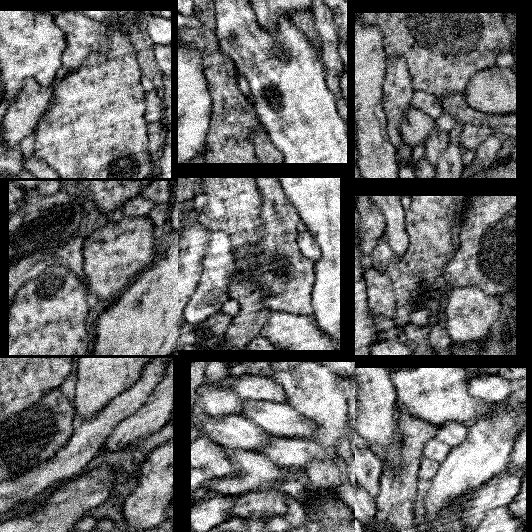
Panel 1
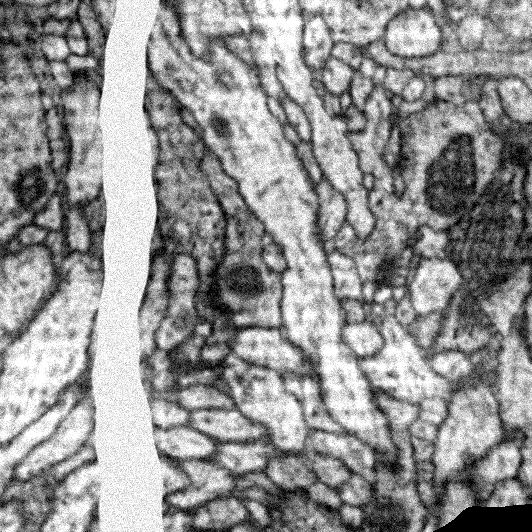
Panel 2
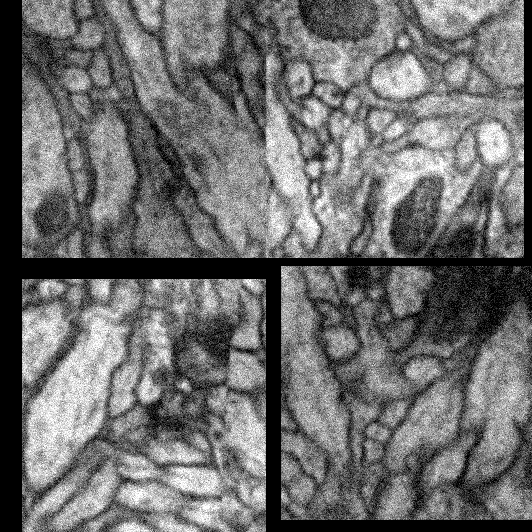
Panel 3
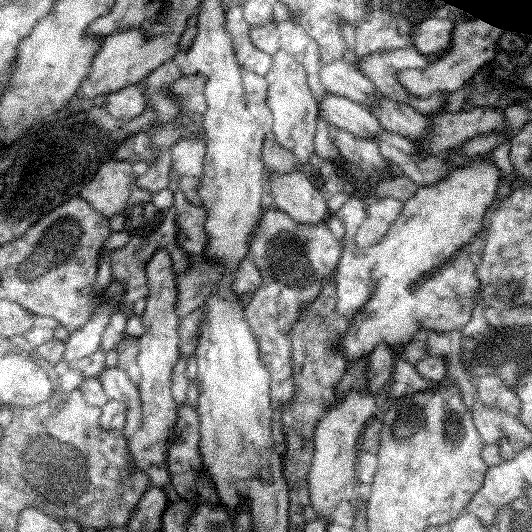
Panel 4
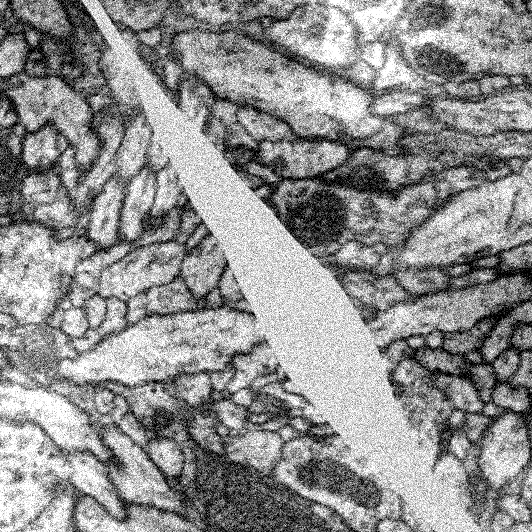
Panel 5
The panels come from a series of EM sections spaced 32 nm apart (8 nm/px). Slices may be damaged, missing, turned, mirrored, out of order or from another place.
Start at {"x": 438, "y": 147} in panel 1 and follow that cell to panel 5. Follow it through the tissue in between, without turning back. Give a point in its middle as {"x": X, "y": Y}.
{"x": 481, "y": 375}

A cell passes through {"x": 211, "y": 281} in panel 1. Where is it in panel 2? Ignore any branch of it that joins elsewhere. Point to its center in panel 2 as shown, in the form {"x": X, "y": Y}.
{"x": 181, "y": 320}

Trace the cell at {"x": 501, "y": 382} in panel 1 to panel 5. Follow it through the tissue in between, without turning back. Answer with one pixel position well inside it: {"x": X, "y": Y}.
{"x": 165, "y": 454}

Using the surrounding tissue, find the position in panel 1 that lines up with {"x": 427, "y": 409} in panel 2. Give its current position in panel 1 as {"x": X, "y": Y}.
{"x": 446, "y": 429}

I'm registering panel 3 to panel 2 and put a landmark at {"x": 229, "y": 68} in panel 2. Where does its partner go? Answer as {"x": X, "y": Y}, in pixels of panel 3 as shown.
{"x": 211, "y": 105}

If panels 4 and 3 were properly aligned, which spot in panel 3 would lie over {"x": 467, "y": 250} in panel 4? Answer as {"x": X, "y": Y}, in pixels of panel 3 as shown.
{"x": 29, "y": 395}

